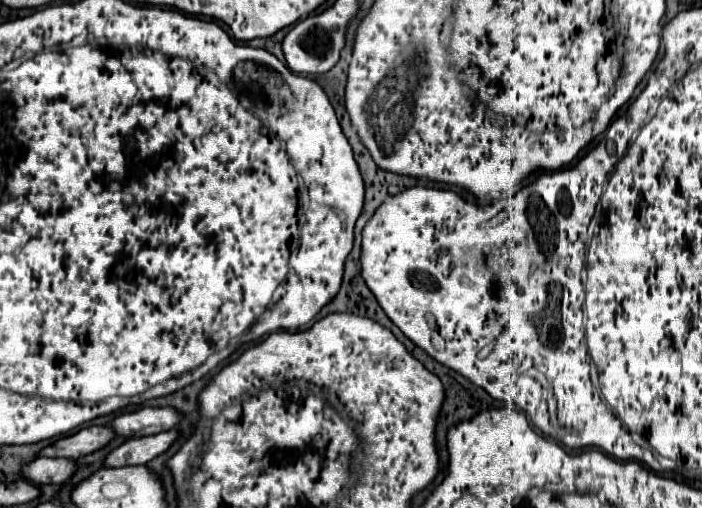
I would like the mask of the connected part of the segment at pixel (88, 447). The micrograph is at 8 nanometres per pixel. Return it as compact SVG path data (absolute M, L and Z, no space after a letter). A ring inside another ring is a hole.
M88 426L78 430L76 434L64 436L56 440L54 444L42 448L38 456L48 458L78 458L84 454L90 454L102 446L106 446L114 438L114 432L106 426Z

